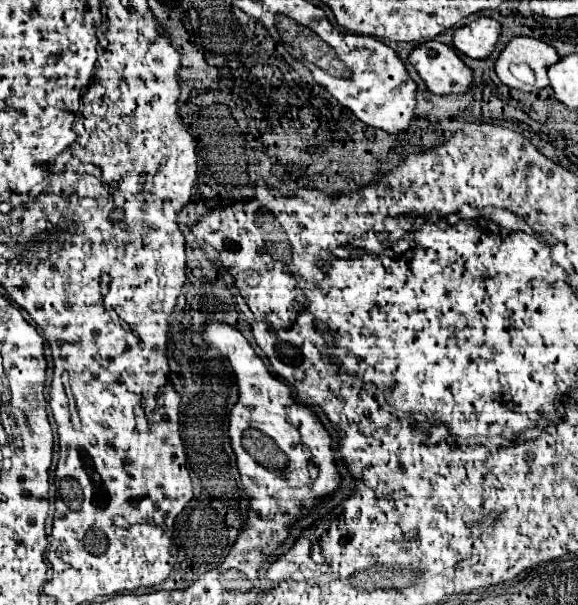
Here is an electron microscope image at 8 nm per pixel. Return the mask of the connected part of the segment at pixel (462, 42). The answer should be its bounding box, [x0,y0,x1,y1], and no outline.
[453,16,501,60]

